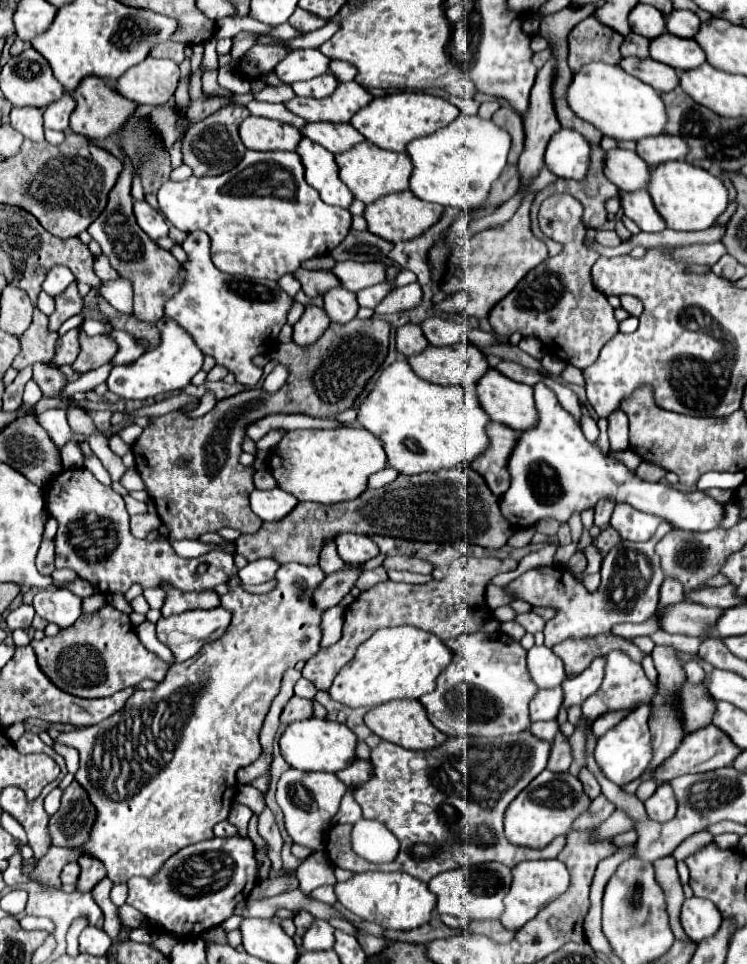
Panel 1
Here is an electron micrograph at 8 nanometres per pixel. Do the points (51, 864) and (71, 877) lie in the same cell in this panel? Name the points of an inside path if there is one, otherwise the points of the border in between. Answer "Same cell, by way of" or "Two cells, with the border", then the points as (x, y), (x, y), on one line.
Two cells, with the border (62, 885), (62, 882), (60, 881), (60, 875), (63, 871), (63, 868), (67, 864), (70, 864), (71, 862), (79, 861)

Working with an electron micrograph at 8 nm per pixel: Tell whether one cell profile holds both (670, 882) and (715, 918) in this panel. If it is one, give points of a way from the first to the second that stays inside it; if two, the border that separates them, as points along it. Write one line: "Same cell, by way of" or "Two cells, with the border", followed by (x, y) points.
Two cells, with the border (686, 899), (682, 905), (680, 919), (681, 924), (683, 925), (683, 930), (685, 930), (687, 936), (689, 936), (689, 938), (692, 940), (692, 943)

